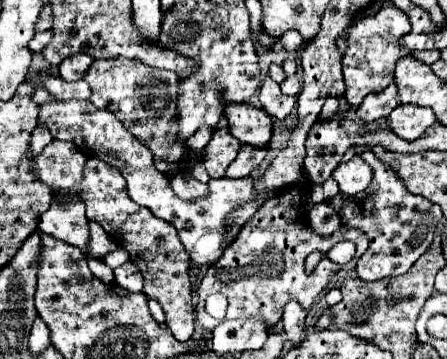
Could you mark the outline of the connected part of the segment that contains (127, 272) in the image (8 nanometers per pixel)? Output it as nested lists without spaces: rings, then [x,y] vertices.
[[[125,262],[119,268],[115,268],[115,282],[129,292],[141,292],[143,290],[143,276],[133,262]]]

